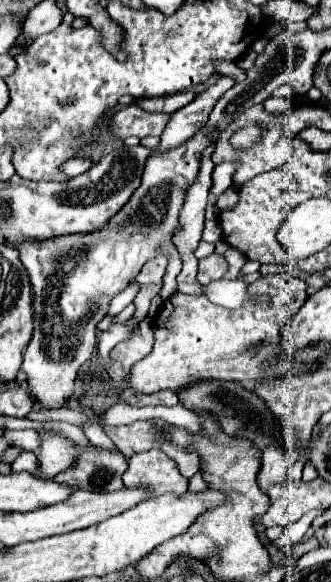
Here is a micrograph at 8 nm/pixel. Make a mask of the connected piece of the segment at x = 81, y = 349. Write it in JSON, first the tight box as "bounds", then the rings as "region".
{"bounds":[17,130,207,408],"region":[[[199,130],[187,144],[159,156],[149,156],[141,186],[103,228],[89,234],[55,236],[55,240],[41,242],[25,240],[17,244],[19,258],[31,280],[35,308],[33,338],[25,348],[21,368],[41,408],[63,408],[67,400],[73,398],[79,368],[95,352],[97,324],[107,316],[109,302],[139,274],[151,256],[165,254],[169,259],[168,275],[164,275],[160,292],[162,299],[167,300],[176,292],[181,260],[171,244],[171,236],[177,228],[185,192],[199,172],[199,156],[205,148],[207,134]]]}

